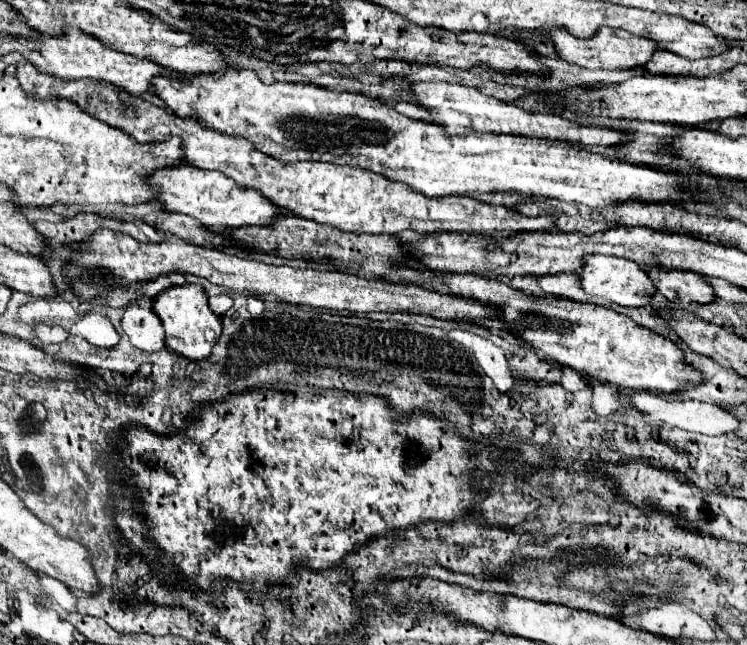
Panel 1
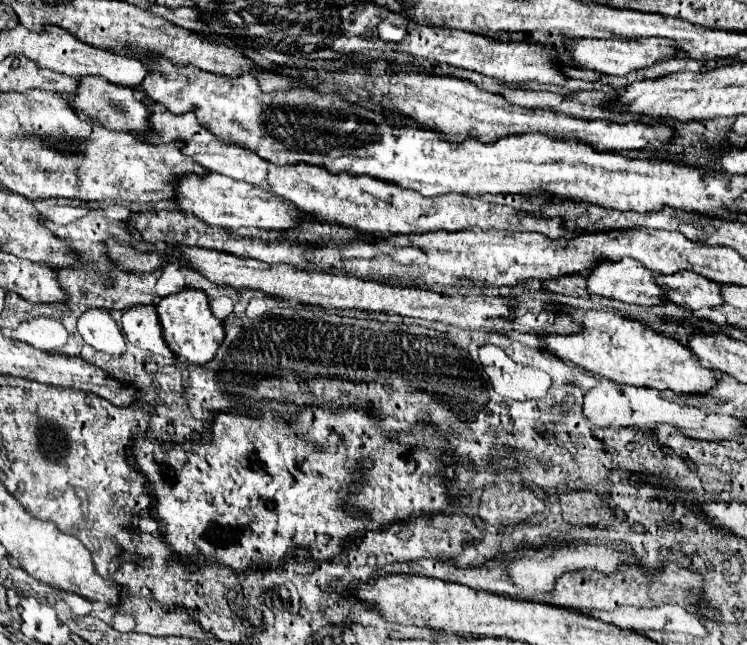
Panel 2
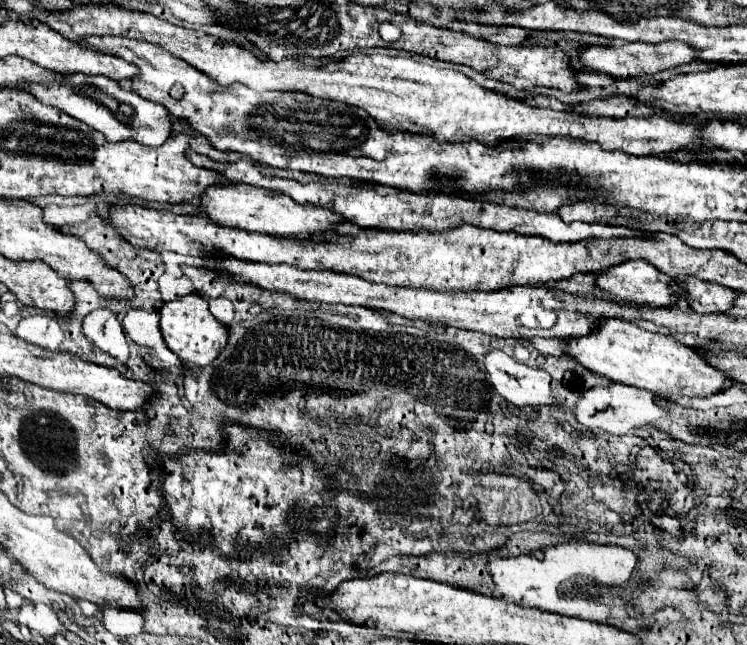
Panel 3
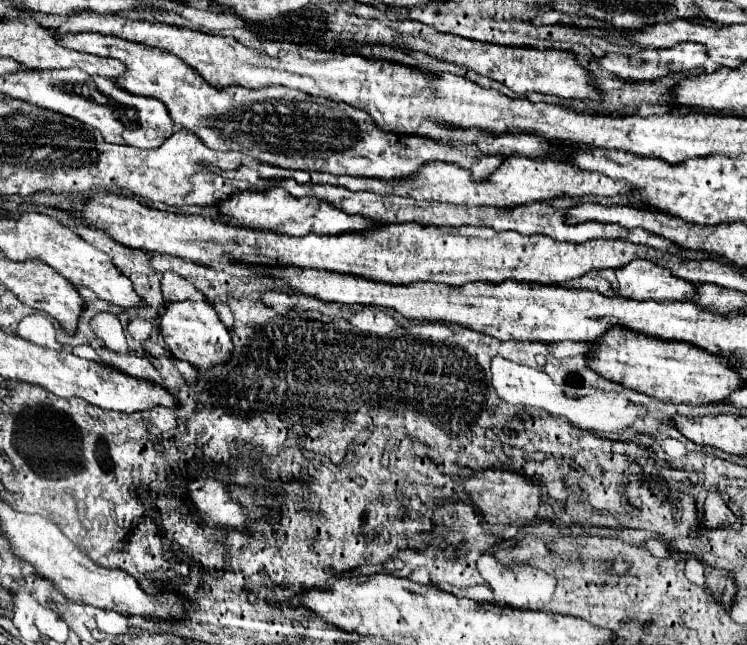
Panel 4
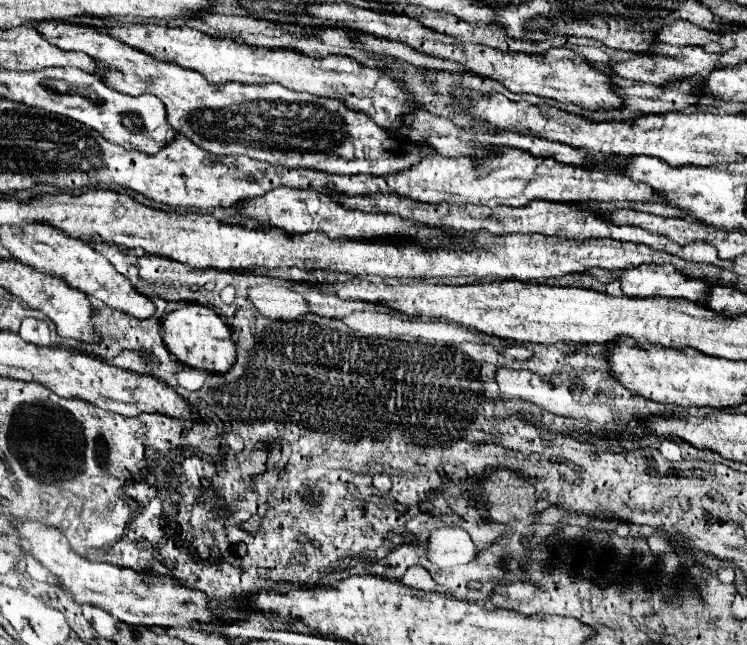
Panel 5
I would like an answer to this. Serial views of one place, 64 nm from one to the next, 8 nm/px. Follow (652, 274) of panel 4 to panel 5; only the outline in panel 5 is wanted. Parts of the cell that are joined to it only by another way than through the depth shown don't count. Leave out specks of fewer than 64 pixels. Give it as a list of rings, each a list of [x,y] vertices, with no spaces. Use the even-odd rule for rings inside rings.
[[[640,264],[640,266],[626,268],[620,274],[620,284],[622,284],[622,292],[626,296],[686,298],[686,300],[692,300],[698,304],[704,304],[706,290],[708,290],[708,284],[680,274],[670,264],[664,264],[664,266]]]

